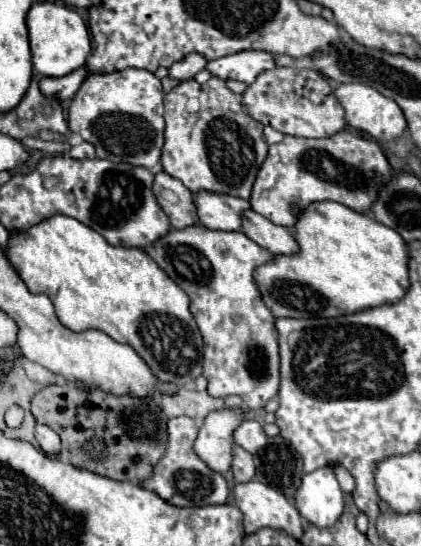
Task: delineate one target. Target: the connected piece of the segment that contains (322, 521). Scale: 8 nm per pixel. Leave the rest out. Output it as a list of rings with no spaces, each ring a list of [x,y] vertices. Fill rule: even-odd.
[[[322,467],[306,473],[294,501],[306,523],[320,529],[332,527],[344,511],[344,493],[334,477],[334,469]]]

